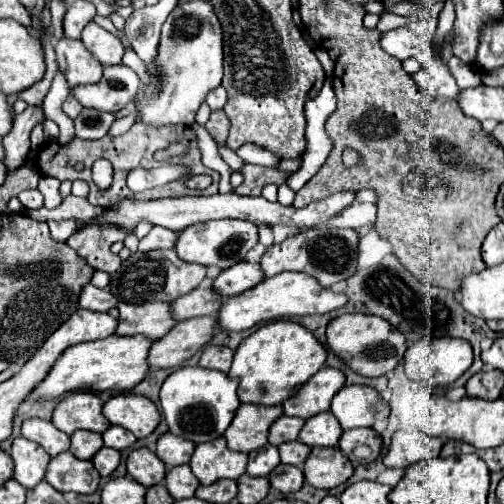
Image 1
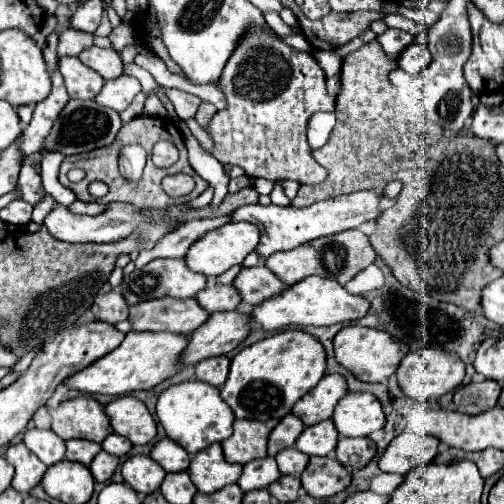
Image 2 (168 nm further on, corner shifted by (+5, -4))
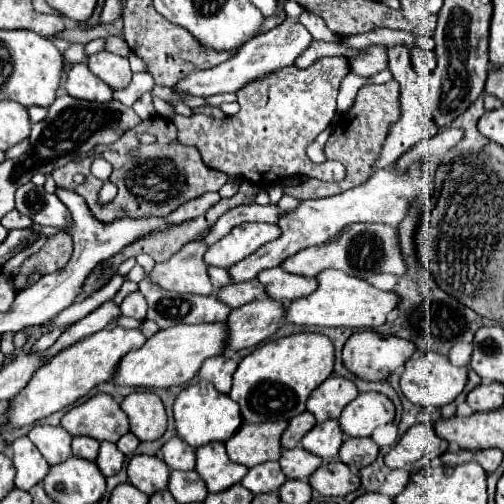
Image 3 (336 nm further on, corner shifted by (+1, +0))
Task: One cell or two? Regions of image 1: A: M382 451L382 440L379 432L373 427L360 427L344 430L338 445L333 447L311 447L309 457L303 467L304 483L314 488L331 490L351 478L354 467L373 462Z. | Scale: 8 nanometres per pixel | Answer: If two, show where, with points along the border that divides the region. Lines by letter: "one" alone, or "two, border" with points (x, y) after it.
A: two, border (338, 444), (341, 452), (354, 466)

